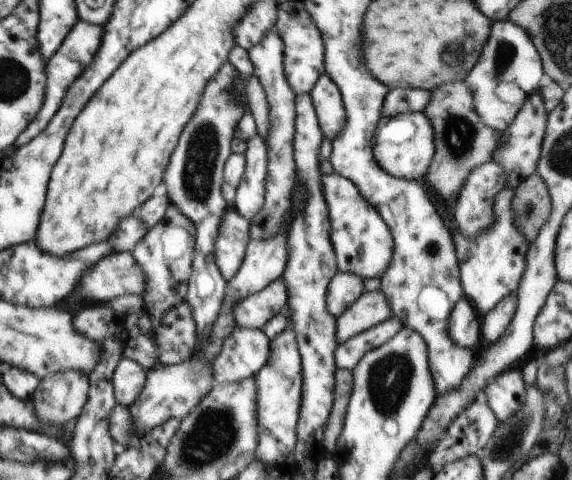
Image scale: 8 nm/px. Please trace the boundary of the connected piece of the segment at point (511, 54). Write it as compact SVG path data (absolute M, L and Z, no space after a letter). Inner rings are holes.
M509 20L492 22L490 34L477 63L464 79L481 121L503 133L525 103L526 97L546 80L542 59L529 34Z

